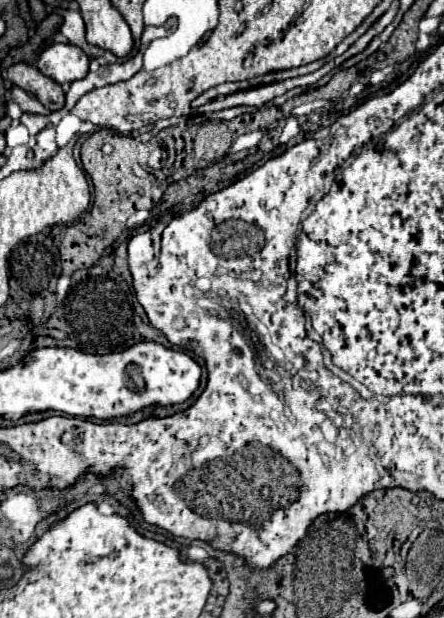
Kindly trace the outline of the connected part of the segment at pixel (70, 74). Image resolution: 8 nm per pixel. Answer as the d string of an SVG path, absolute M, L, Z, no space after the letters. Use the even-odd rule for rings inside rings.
M54 43L40 53L36 67L46 77L64 85L64 83L72 83L76 79L86 77L88 63L90 59L80 47L70 43Z

